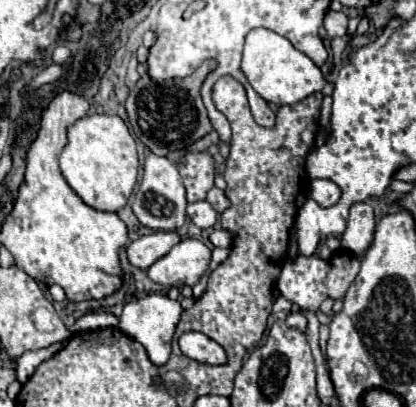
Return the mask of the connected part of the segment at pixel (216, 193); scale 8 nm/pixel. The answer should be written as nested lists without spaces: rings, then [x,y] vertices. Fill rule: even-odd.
[[[212,188],[210,192],[208,192],[208,198],[206,198],[220,214],[226,210],[226,208],[230,208],[230,200],[226,198],[226,194],[224,194],[224,190],[220,190],[220,188]]]

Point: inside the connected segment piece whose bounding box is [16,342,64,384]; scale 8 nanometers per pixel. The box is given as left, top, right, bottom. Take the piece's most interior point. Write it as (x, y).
(25, 365)

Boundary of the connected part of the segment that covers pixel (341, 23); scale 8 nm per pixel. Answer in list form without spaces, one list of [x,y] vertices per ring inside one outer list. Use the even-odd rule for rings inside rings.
[[[328,10],[326,18],[324,18],[324,28],[326,28],[326,32],[328,32],[330,38],[344,36],[346,30],[348,30],[348,18],[346,18],[346,14],[342,10],[340,12]]]

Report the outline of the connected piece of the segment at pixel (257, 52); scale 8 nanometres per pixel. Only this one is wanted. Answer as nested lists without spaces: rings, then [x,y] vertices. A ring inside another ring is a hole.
[[[254,28],[246,36],[246,46],[242,54],[242,72],[250,82],[250,86],[266,102],[274,104],[296,104],[306,96],[320,92],[326,84],[320,68],[306,54],[298,52],[284,36],[268,28]]]

